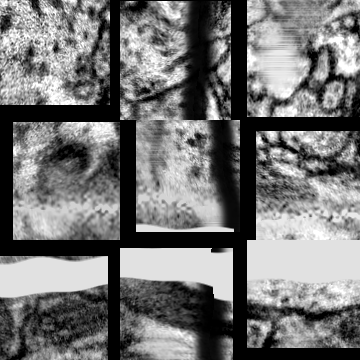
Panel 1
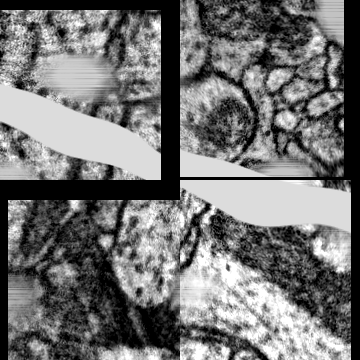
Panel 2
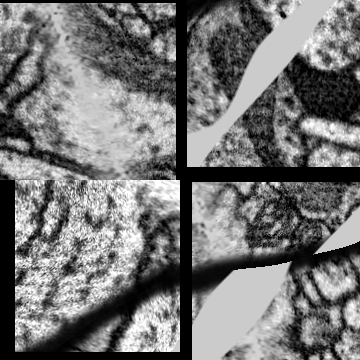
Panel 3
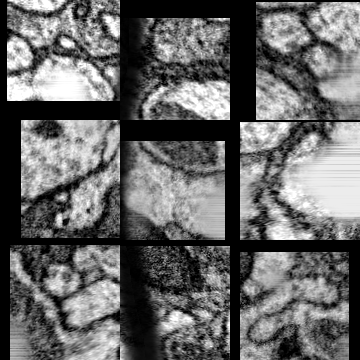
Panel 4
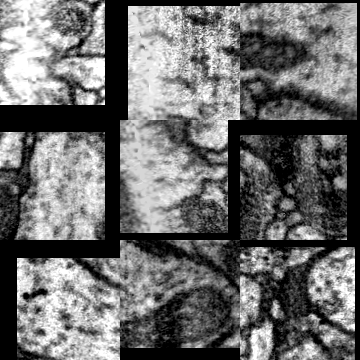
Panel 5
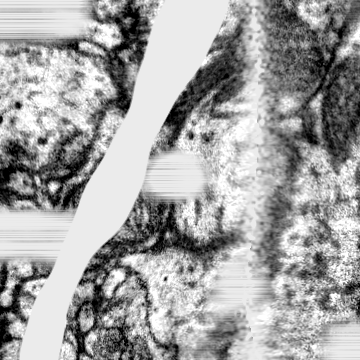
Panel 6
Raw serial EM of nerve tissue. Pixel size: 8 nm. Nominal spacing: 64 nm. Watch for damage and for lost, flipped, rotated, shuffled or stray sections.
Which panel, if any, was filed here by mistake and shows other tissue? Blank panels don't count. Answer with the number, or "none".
4

